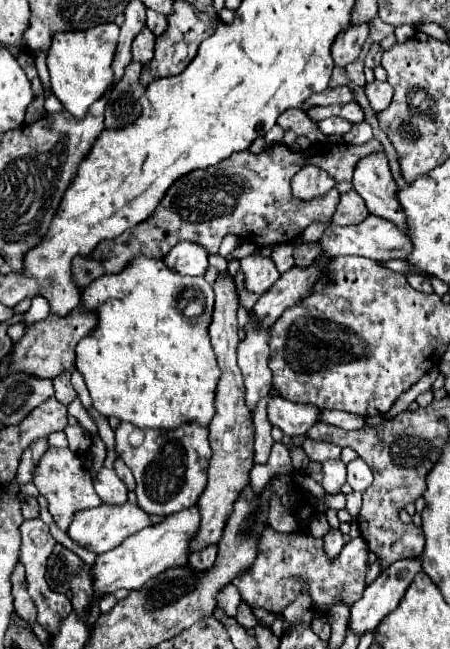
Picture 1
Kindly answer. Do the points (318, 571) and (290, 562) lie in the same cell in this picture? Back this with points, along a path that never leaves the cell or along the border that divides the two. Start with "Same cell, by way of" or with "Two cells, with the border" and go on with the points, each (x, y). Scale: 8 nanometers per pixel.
Same cell, by way of (305, 568)

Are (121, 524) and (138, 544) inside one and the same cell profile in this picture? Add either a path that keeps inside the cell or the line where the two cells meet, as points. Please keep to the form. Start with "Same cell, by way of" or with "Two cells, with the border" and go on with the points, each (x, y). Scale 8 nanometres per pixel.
Two cells, with the border (97, 554), (115, 549), (125, 539), (154, 525)

